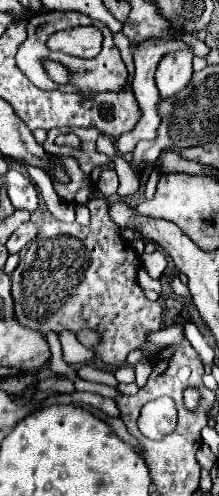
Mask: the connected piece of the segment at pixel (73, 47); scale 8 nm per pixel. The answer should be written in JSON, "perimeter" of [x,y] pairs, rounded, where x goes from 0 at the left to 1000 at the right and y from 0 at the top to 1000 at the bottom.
{"perimeter":[[[420,50],[301,58],[247,67],[219,79],[219,95],[338,115],[438,115],[466,99],[466,63]]]}

